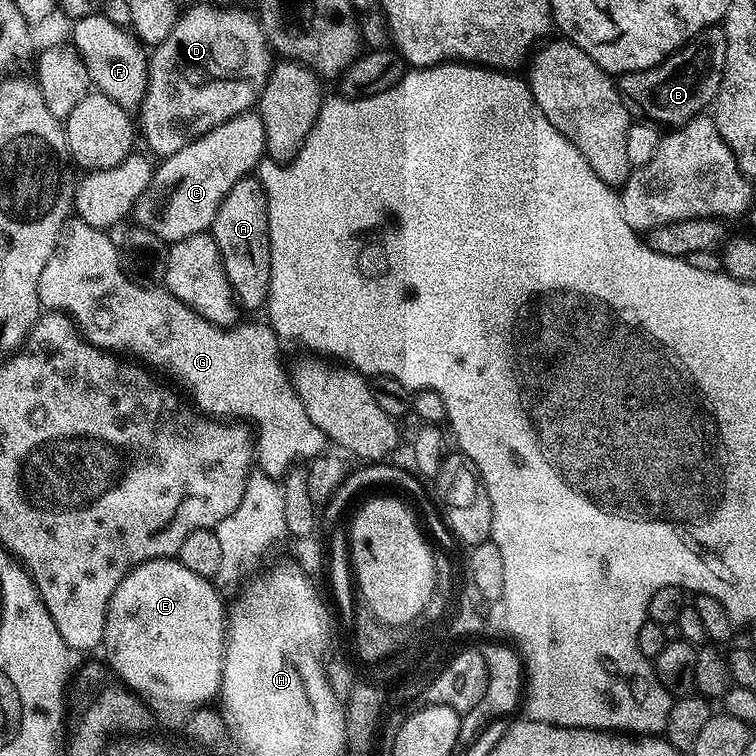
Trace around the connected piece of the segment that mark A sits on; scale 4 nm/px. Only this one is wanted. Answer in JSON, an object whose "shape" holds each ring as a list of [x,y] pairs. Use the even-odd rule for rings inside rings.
{"shape":[[[255,175],[236,182],[230,194],[222,198],[222,206],[218,206],[218,214],[212,223],[210,235],[220,247],[222,266],[226,270],[226,278],[230,282],[232,293],[236,296],[237,305],[241,309],[249,308],[252,312],[258,311],[259,308],[261,311],[268,303],[270,290],[270,234],[268,233],[268,199]]]}

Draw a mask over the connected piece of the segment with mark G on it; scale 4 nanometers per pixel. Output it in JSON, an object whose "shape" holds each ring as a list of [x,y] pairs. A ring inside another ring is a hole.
{"shape":[[[69,218],[65,220],[64,225],[62,226],[62,230],[58,230],[58,242],[54,246],[54,250],[50,254],[50,258],[46,262],[46,266],[42,270],[42,278],[38,278],[38,298],[40,299],[40,306],[41,309],[47,310],[49,312],[63,312],[65,316],[69,317],[72,321],[72,323],[76,326],[78,329],[78,332],[80,336],[82,336],[85,340],[88,341],[90,344],[96,345],[98,348],[103,348],[105,350],[111,350],[113,353],[120,354],[123,353],[123,348],[125,348],[128,352],[133,352],[135,359],[137,361],[143,362],[149,369],[152,368],[161,368],[164,372],[169,372],[170,375],[173,376],[174,379],[177,380],[178,383],[181,384],[182,387],[185,388],[186,391],[189,392],[190,395],[192,395],[192,400],[194,403],[197,404],[198,407],[201,408],[203,415],[208,418],[223,418],[225,421],[228,422],[246,422],[242,420],[249,420],[250,423],[253,424],[254,427],[256,427],[256,432],[254,430],[254,460],[255,463],[258,465],[259,471],[264,472],[270,477],[273,478],[283,478],[287,476],[290,472],[293,471],[297,467],[296,464],[299,462],[299,460],[304,460],[303,462],[311,462],[316,459],[317,456],[321,455],[325,451],[324,444],[326,445],[326,437],[322,434],[322,430],[318,430],[318,426],[314,426],[314,422],[310,422],[310,414],[306,414],[306,406],[302,406],[302,402],[300,401],[299,394],[296,393],[296,385],[294,383],[293,377],[290,375],[290,372],[287,372],[286,369],[284,369],[284,360],[282,357],[280,357],[280,347],[282,347],[282,341],[279,336],[276,335],[275,332],[272,331],[271,327],[267,323],[261,322],[261,324],[243,324],[243,322],[237,322],[231,326],[225,326],[223,324],[215,324],[214,322],[210,322],[206,318],[202,318],[195,312],[193,308],[190,306],[186,306],[183,302],[181,302],[178,298],[174,298],[171,294],[171,292],[165,290],[163,287],[160,286],[152,286],[156,288],[143,288],[140,284],[135,284],[132,280],[127,280],[126,277],[124,277],[124,272],[122,269],[120,269],[120,256],[118,253],[116,253],[116,244],[114,241],[111,240],[109,233],[105,231],[105,229],[102,228],[95,228],[94,226],[90,226],[86,222],[82,222],[78,218]]]}

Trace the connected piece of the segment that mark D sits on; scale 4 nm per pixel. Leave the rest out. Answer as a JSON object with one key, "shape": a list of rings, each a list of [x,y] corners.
{"shape":[[[196,4],[189,12],[183,11],[170,38],[155,45],[147,57],[148,85],[144,101],[138,106],[138,132],[148,143],[147,151],[157,152],[160,158],[169,156],[214,126],[249,111],[259,101],[260,91],[268,81],[268,71],[274,63],[274,56],[271,55],[264,29],[255,15],[250,16],[234,8],[215,8],[212,4]]]}

